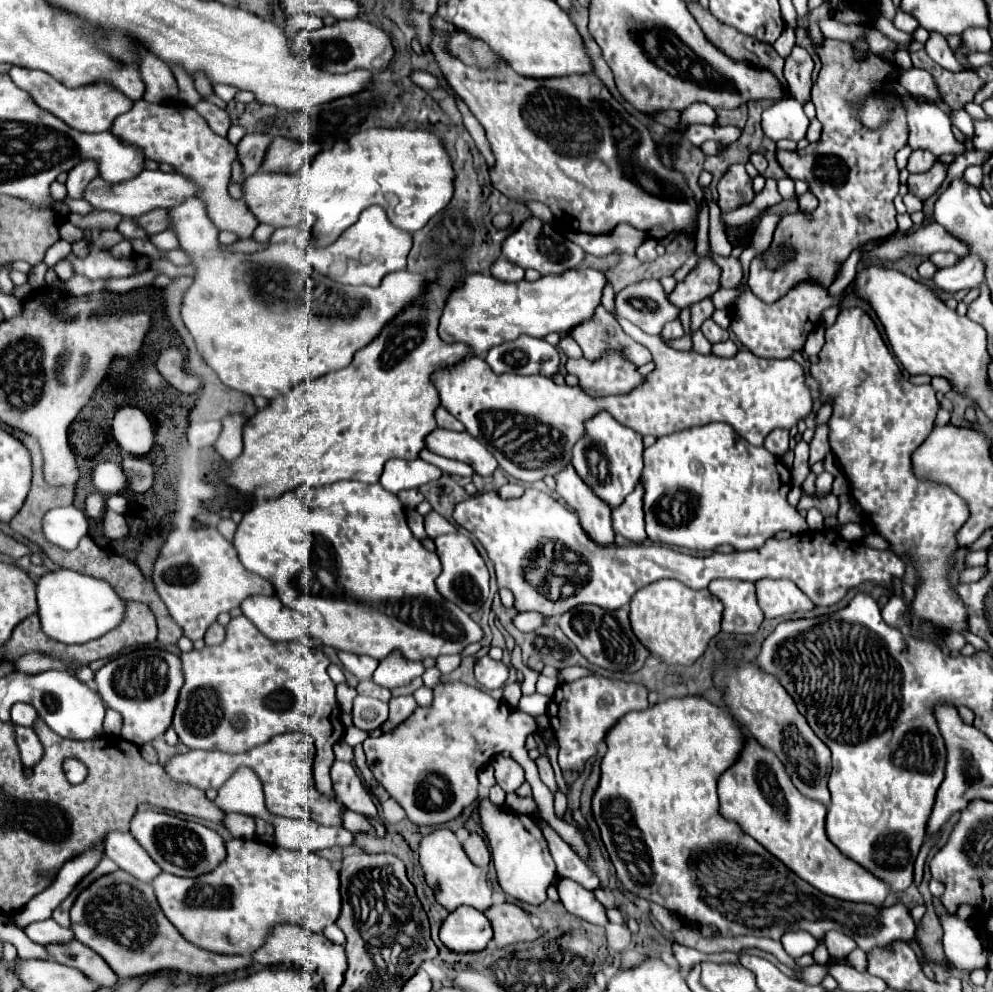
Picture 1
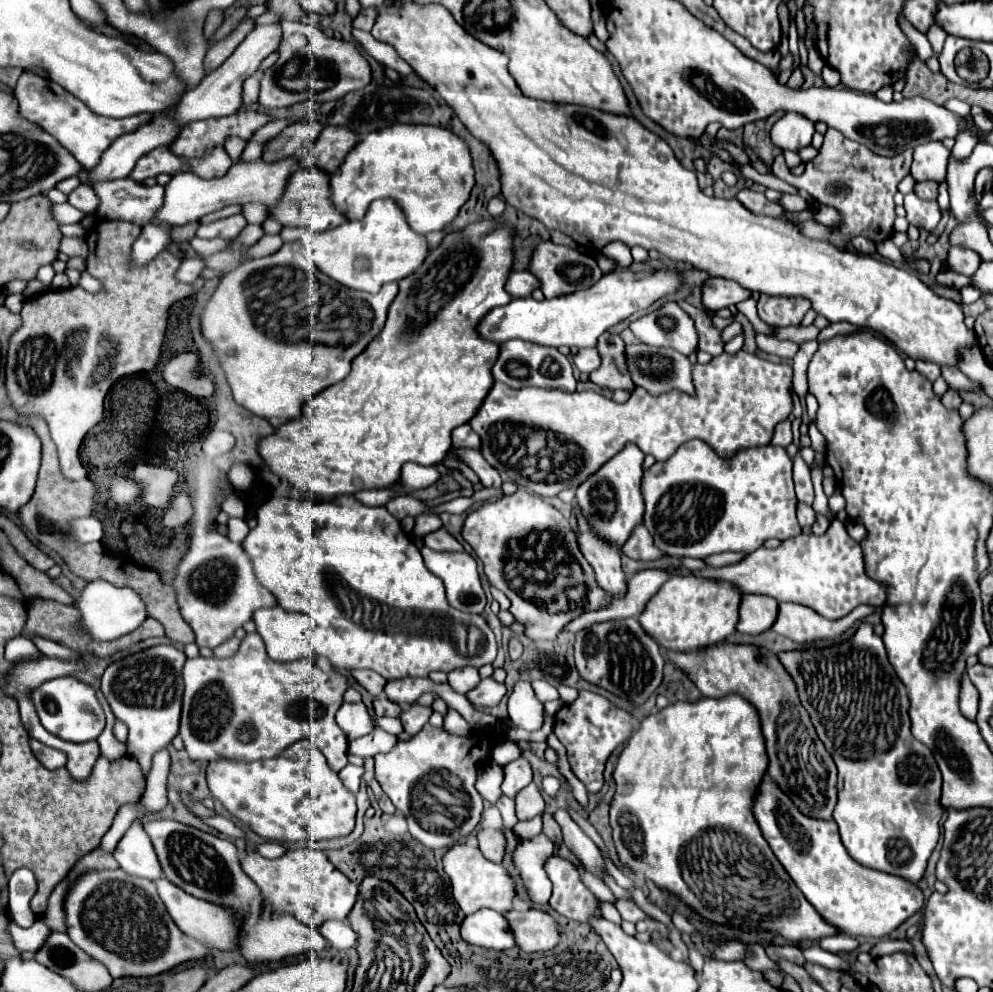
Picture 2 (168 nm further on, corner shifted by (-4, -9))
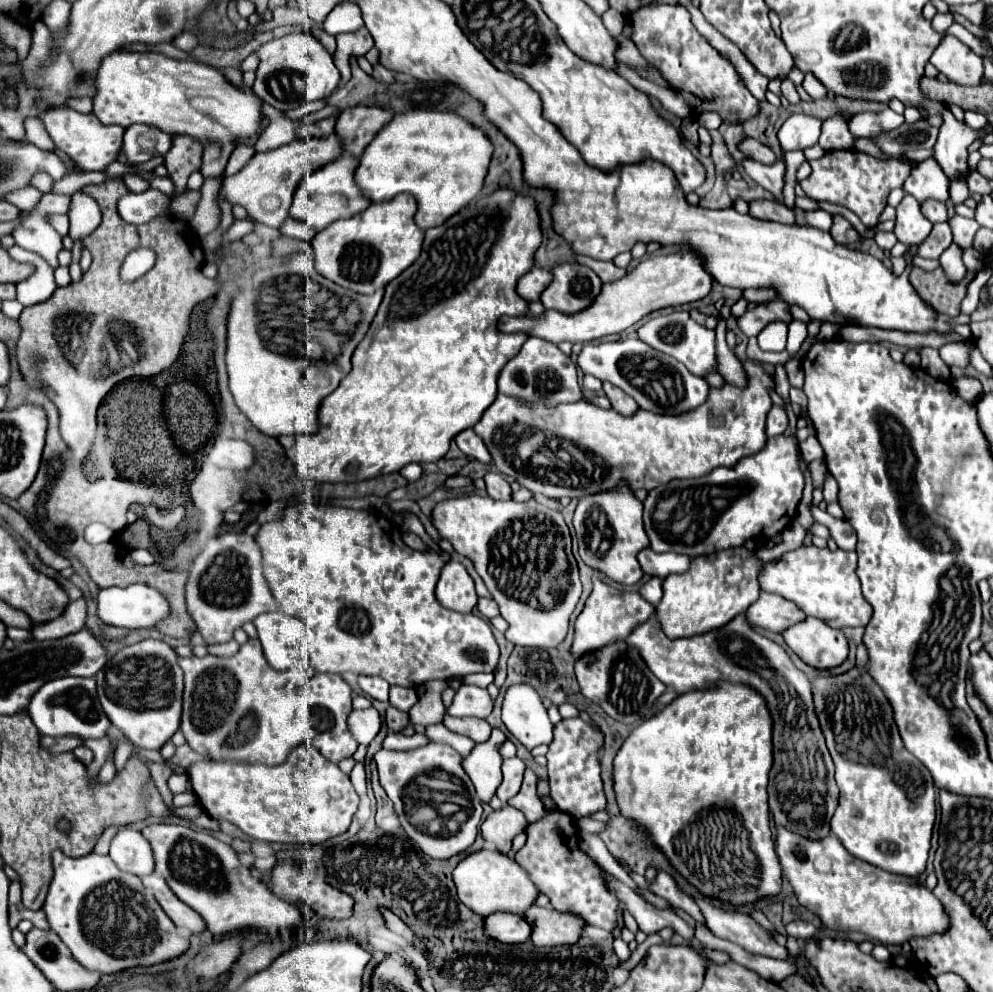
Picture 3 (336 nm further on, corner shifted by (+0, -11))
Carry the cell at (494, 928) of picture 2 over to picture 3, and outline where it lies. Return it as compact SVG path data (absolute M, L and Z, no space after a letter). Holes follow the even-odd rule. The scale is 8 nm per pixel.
M495 912L485 918L485 934L499 942L515 944L525 942L529 938L529 922L521 914L511 912Z

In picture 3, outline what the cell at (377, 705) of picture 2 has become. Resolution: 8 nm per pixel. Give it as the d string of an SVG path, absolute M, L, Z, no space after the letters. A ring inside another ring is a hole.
M391 706L391 708L387 710L385 724L389 726L389 730L393 730L393 732L401 732L401 730L409 724L409 714L405 714L405 712L401 712L401 710L397 710L397 708Z

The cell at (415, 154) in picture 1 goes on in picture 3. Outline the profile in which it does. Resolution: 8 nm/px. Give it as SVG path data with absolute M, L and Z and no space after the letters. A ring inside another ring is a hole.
M433 110L405 112L395 114L365 148L355 182L373 202L391 200L403 192L415 196L419 204L415 222L421 230L429 230L465 208L481 192L491 156L493 142L489 136L467 124L465 118Z

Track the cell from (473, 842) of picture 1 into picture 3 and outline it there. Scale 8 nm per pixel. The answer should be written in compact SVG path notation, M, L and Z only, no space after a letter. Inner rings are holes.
M507 804L487 816L487 820L481 824L481 834L489 844L507 854L511 850L511 840L525 828L527 828L525 814Z

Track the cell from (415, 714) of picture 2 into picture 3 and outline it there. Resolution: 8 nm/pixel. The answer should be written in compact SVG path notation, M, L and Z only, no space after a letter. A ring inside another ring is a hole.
M431 680L429 684L425 684L425 688L427 688L427 692L419 698L419 702L409 712L411 722L423 724L423 726L439 724L439 722L443 722L443 716L445 716L445 706L443 706L441 694L447 688L447 682Z

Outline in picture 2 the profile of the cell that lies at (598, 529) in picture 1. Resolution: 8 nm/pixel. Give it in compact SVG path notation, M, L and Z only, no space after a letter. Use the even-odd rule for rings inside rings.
M575 506L573 510L577 518L577 544L587 562L593 566L599 586L621 598L627 592L625 574L621 570L621 550L617 550L617 546L609 546L609 542L601 542L601 538L597 538L593 530L589 530L589 522L585 522L579 506Z

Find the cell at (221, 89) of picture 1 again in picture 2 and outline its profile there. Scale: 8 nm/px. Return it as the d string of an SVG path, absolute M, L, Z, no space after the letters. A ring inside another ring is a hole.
M255 72L253 76L249 76L243 82L243 106L255 104L257 96L259 96L259 80L261 80L261 72Z

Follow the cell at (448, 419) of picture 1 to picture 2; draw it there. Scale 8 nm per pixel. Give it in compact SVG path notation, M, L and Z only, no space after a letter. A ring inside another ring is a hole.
M461 424L453 430L451 434L453 438L453 446L461 446L461 448L479 448L479 436L471 430L469 424Z

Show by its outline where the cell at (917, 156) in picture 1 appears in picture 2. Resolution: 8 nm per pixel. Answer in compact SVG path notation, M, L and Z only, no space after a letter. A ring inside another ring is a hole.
M917 182L915 194L923 200L935 200L937 198L937 182Z

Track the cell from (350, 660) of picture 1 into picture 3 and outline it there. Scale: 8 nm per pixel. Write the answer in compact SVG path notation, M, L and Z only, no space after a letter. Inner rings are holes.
M359 676L359 686L373 700L389 700L389 684L385 684L385 680L381 680L379 676Z

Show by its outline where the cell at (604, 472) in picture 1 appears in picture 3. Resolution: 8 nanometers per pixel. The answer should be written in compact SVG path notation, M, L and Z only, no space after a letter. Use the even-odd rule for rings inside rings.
M619 488L613 492L601 492L595 496L581 498L573 516L581 560L589 568L601 572L603 576L607 576L617 584L633 586L635 582L639 582L643 578L643 570L637 562L637 554L649 546L649 538L643 530L641 512L643 512L643 504L635 498L635 494L629 488ZM599 512L603 514L605 520L593 518Z

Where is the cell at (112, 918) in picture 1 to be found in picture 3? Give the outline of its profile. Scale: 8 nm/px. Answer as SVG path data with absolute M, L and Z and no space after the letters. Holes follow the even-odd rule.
M55 850L53 868L55 876L43 910L51 930L85 968L113 974L133 966L171 960L189 948L189 938L179 934L177 926L161 910L141 878L121 872L109 856L93 852L83 858L67 858Z

